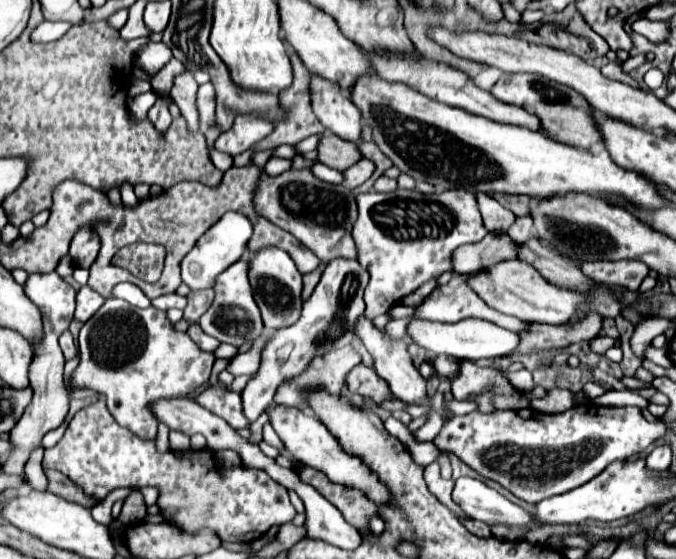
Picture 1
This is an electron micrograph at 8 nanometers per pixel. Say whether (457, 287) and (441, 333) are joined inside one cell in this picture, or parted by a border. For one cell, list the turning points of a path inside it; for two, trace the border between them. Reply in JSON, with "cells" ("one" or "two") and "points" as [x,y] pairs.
{"cells":"two","points":[[414,316],[423,319],[423,321],[445,323],[459,322],[464,318],[474,317],[493,322],[494,324],[497,324],[501,327]]}

